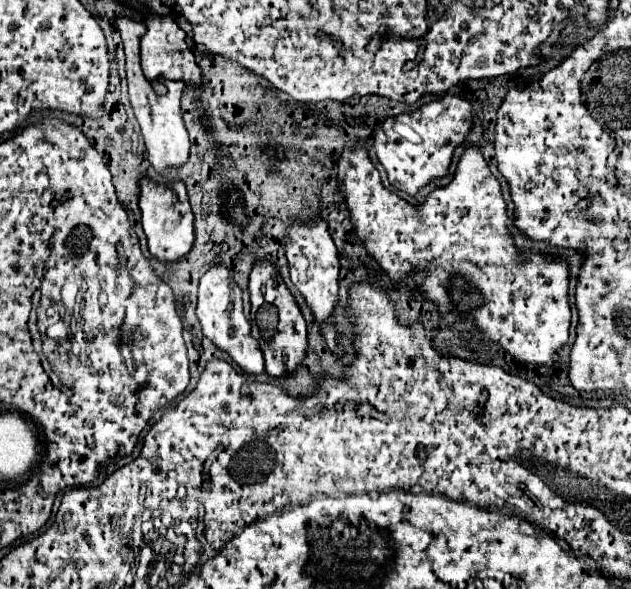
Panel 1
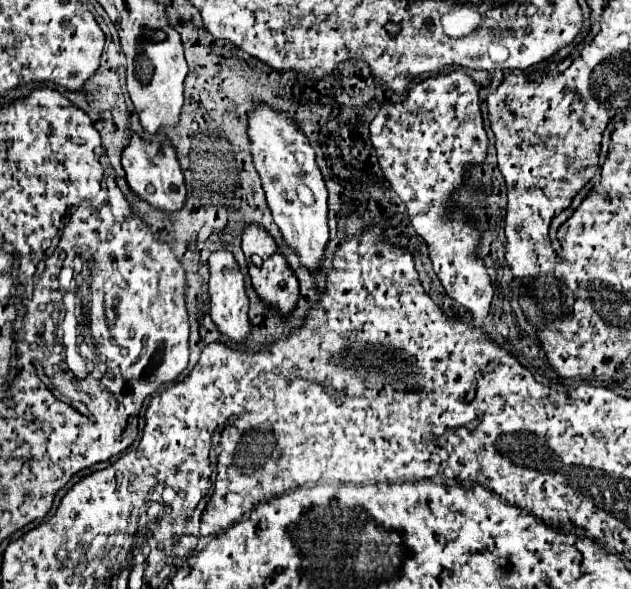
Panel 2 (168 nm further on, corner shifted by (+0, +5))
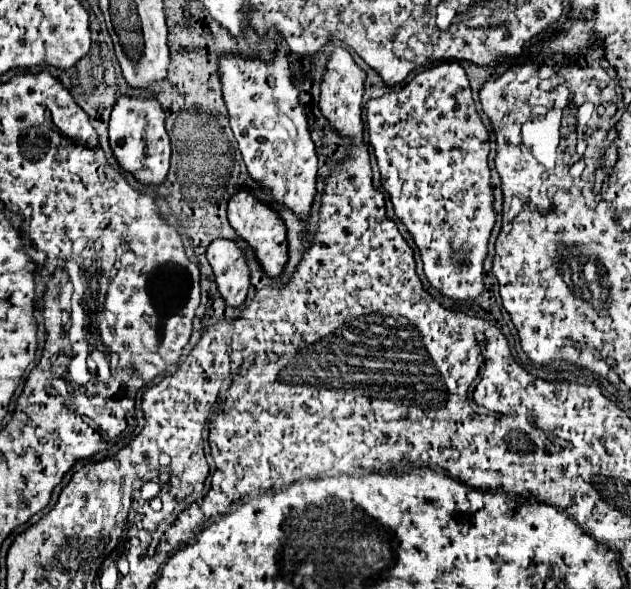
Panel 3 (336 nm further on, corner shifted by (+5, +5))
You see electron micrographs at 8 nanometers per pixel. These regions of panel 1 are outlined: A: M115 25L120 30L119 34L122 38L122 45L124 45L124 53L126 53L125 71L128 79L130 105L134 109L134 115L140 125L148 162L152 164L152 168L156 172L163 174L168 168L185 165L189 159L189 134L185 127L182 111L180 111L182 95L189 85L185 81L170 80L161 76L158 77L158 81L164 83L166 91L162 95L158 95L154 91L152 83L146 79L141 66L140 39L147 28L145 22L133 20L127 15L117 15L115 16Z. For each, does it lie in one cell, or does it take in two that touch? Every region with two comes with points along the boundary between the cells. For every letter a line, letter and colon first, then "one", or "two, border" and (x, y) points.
A: one

